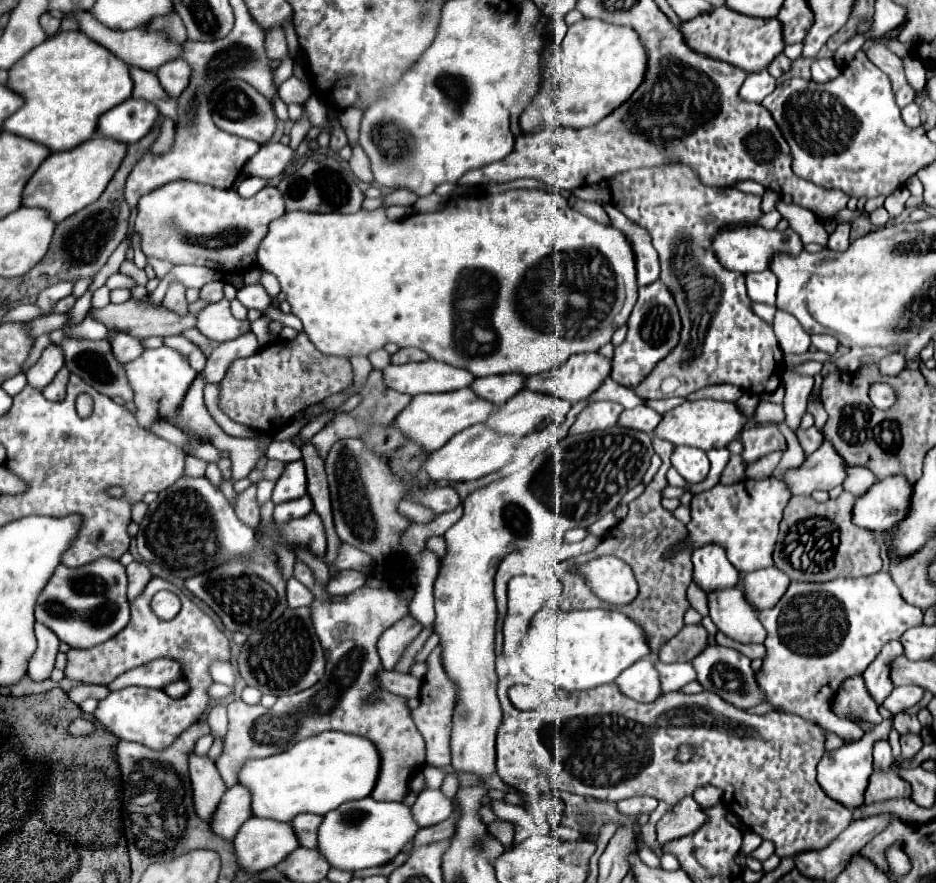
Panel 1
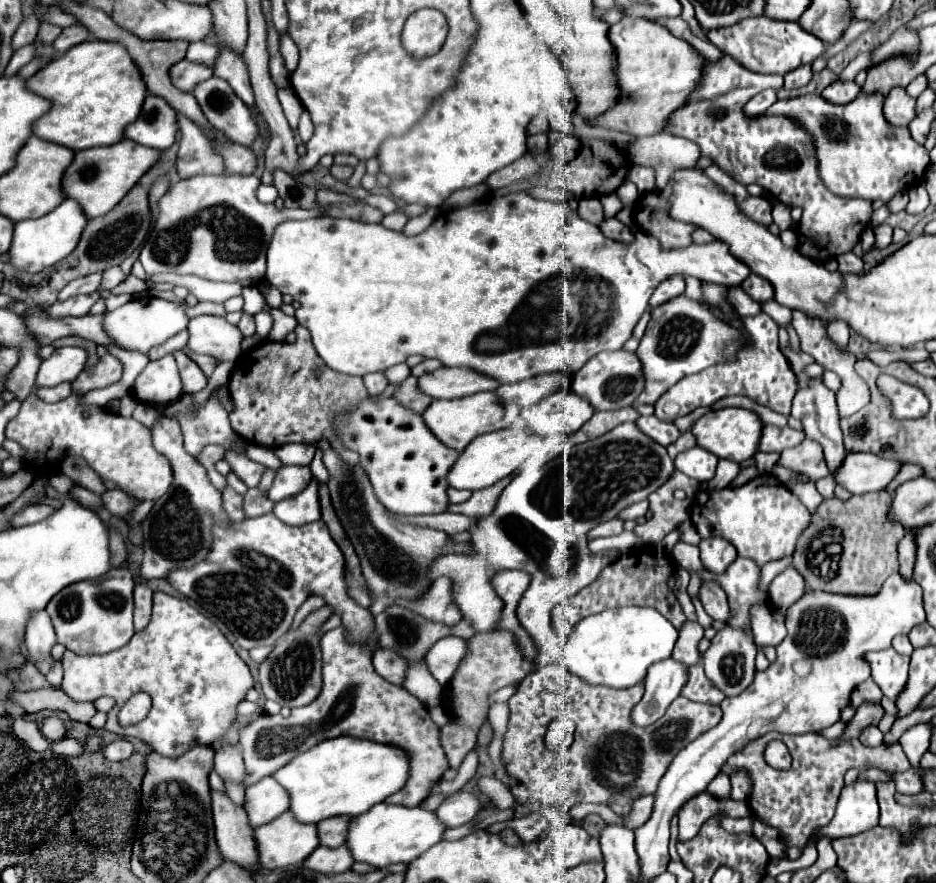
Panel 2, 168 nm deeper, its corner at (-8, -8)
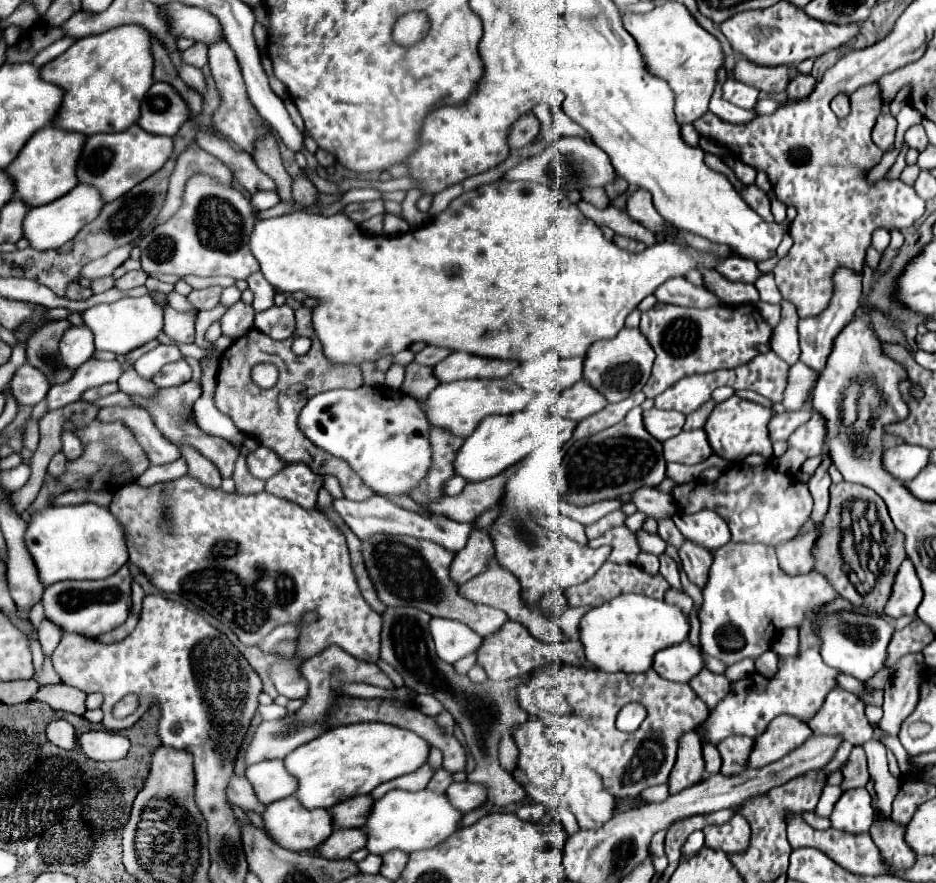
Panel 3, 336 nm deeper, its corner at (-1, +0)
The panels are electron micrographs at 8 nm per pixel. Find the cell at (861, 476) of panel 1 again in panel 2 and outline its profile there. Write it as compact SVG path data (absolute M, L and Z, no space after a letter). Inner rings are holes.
M904 464L902 466L902 470L898 472L898 478L894 478L894 482L890 482L890 486L886 488L886 492L894 492L896 490L896 486L898 484L902 484L902 482L906 482L906 480L912 480L912 478L918 478L920 476L920 468L918 466L912 466L912 464Z

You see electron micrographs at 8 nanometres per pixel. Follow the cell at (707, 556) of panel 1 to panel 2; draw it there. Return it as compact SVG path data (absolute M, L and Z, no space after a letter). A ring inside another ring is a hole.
M706 538L698 544L702 566L710 572L726 572L730 562L738 558L734 546L724 538Z

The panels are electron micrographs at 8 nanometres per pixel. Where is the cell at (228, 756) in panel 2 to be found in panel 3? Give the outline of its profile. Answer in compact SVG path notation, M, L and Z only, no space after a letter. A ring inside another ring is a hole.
M237 774L231 778L229 782L229 788L227 788L227 798L229 802L233 802L235 806L243 808L243 810L251 810L251 812L257 812L257 814L263 814L267 806L263 806L257 798L255 798L255 792L249 784L247 778L239 778Z

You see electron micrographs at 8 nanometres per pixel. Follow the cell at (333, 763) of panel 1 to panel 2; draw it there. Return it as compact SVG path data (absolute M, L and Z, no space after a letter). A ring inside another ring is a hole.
M338 736L300 754L272 776L288 792L294 818L304 824L316 824L330 816L364 814L374 804L384 802L386 796L398 792L406 784L408 754L396 746Z

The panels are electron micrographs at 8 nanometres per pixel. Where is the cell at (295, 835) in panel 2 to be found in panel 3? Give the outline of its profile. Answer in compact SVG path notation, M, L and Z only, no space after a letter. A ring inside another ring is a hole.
M295 796L277 800L273 804L267 806L265 814L263 814L265 826L271 832L273 840L293 852L301 852L301 850L313 850L317 846L321 846L333 832L331 826L331 812L325 808L315 808L315 810L307 810L301 806L301 802Z

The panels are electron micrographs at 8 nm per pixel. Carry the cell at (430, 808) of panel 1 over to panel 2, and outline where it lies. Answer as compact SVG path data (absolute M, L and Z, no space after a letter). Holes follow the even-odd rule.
M460 790L460 792L448 796L446 800L442 800L442 806L438 806L436 814L438 814L438 820L446 828L456 828L456 826L470 822L480 808L482 808L482 804L478 802L476 796Z

